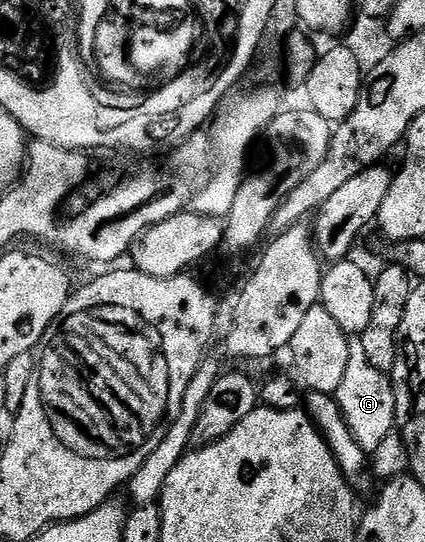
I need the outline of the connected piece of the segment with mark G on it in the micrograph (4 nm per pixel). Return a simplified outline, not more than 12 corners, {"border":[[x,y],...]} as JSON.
{"border":[[350,337],[334,397],[357,444],[373,454],[395,429],[393,381]]}

